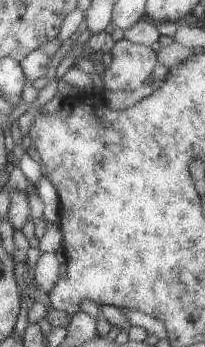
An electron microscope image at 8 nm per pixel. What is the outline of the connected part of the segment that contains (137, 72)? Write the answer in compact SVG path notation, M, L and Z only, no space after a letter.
M122 38L111 49L112 62L102 73L104 88L118 91L136 91L158 63L158 53L152 47L136 45Z

